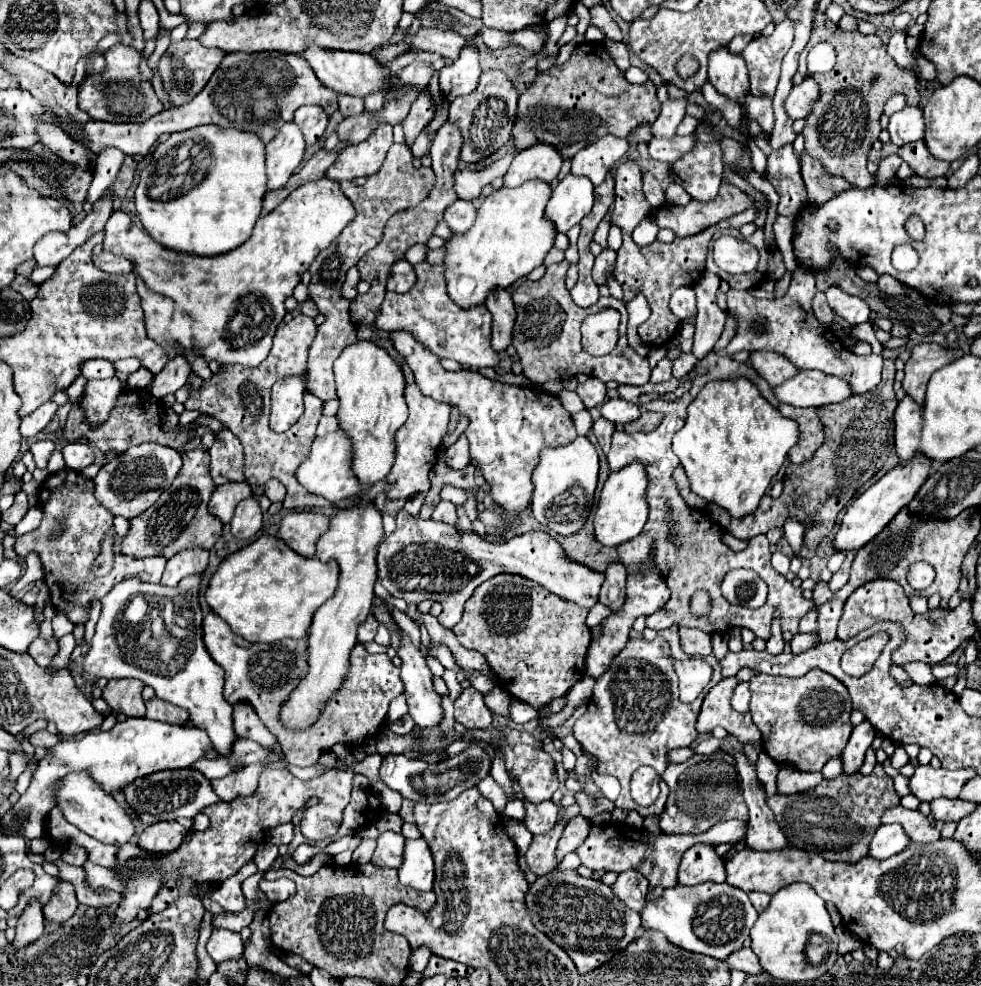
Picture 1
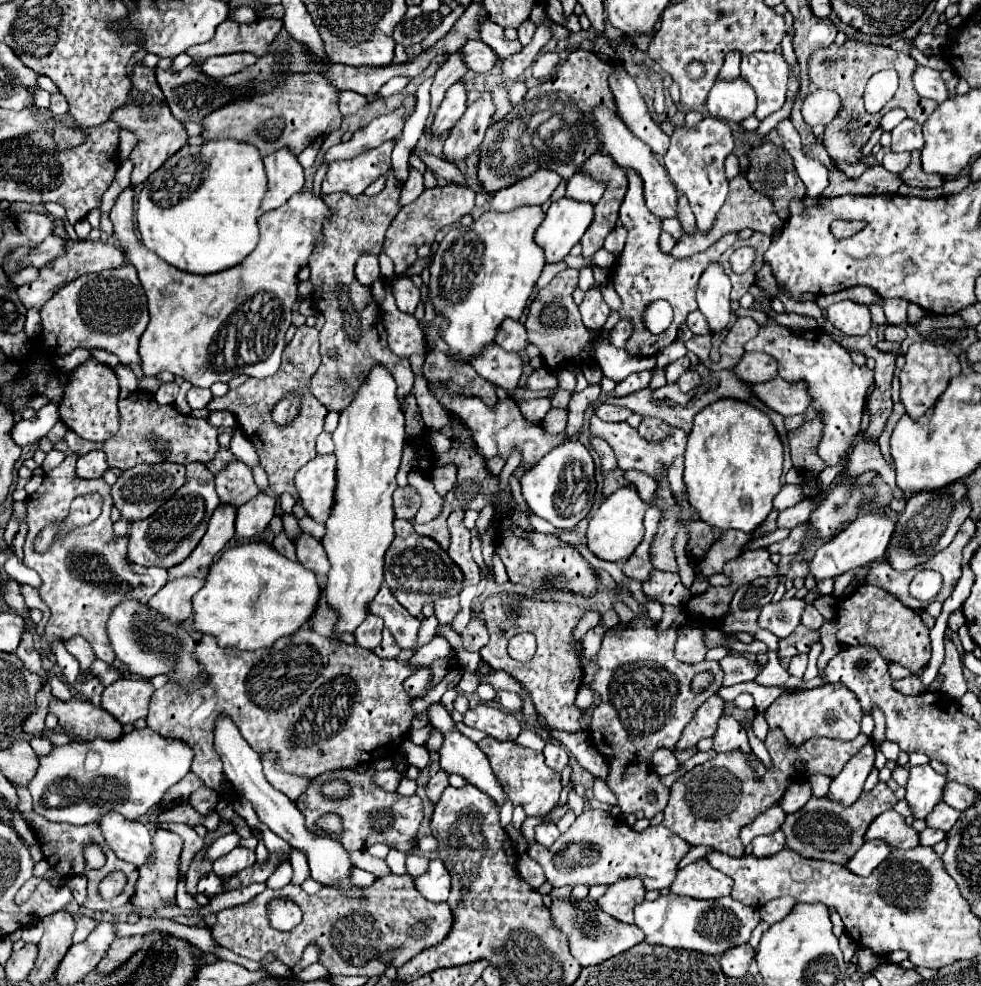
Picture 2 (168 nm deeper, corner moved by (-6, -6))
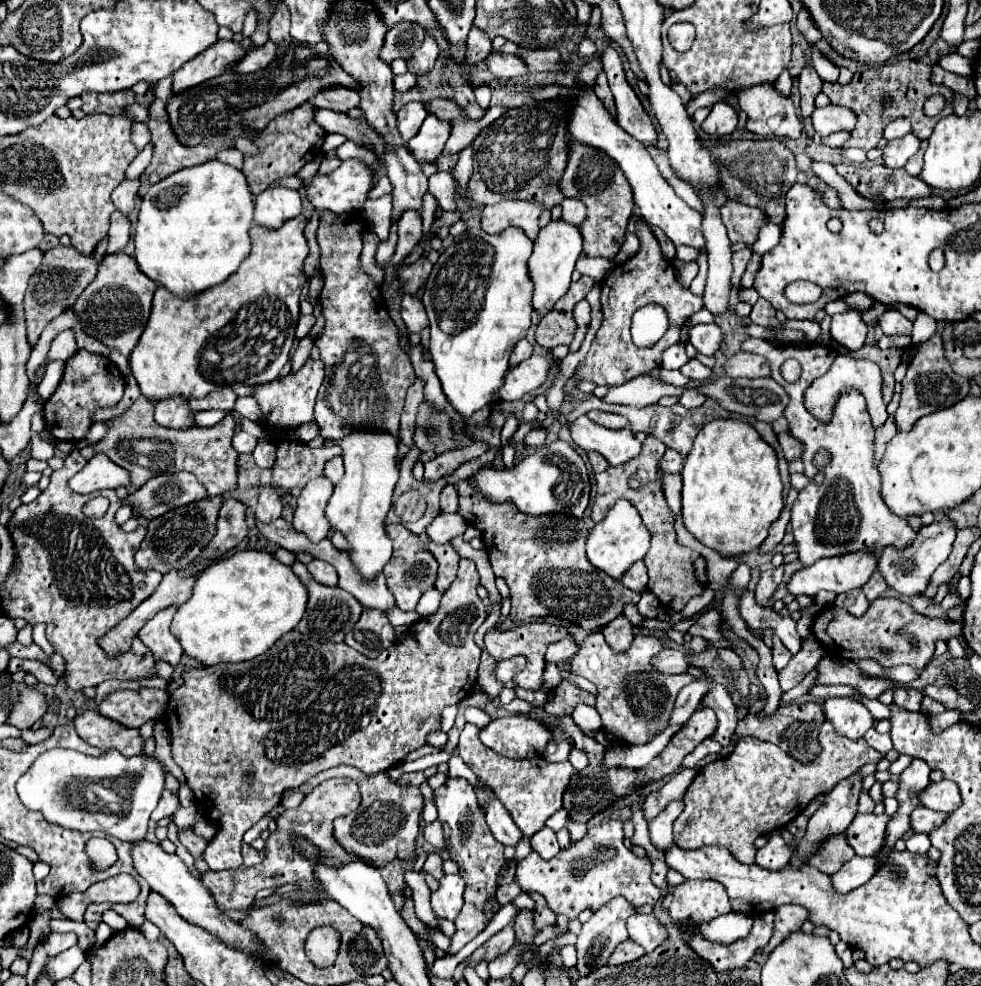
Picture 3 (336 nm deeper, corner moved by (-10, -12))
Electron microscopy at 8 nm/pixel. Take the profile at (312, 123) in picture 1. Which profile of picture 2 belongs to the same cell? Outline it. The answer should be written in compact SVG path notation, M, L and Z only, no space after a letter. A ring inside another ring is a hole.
M318 137L318 139L314 139L300 155L298 155L298 161L300 161L300 165L304 167L304 169L308 169L308 167L312 167L312 163L314 163L314 159L316 159L316 155L318 155L318 151L320 151L320 145L322 145L322 137Z

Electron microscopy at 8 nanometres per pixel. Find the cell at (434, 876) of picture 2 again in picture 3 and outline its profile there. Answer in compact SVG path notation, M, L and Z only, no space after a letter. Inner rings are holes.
M444 875L440 887L432 893L432 909L438 917L454 921L458 911L462 909L462 893L464 881L460 875Z

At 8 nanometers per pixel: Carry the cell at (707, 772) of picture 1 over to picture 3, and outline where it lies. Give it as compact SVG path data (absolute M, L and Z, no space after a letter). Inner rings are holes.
M830 723L820 729L820 753L814 761L802 763L778 745L754 737L742 737L736 749L714 763L704 765L684 795L684 811L674 821L674 841L682 849L700 849L706 845L726 847L740 863L754 863L754 841L766 831L774 831L794 817L822 793L828 793L838 781L858 771L866 763L882 759L864 739L850 741L838 733Z

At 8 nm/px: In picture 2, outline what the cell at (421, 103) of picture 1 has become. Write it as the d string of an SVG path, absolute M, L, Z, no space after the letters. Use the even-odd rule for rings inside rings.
M456 51L456 53L450 53L450 57L446 59L446 63L436 71L434 75L434 83L432 83L432 89L430 89L430 95L432 95L432 111L428 115L428 123L432 123L432 113L436 111L436 107L442 103L444 99L444 93L450 85L454 85L456 81L460 81L464 77L464 73L468 71L466 63L462 61L462 53Z

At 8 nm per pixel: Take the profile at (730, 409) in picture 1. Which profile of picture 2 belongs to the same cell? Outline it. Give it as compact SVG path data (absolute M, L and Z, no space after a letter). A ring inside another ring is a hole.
M720 399L710 407L702 409L694 417L694 427L688 435L688 445L684 453L684 475L682 475L688 503L698 513L700 521L708 523L710 527L740 529L744 533L752 533L768 517L768 513L772 511L772 499L782 489L780 483L782 461L784 461L784 447L768 415L764 415L762 411L744 401Z

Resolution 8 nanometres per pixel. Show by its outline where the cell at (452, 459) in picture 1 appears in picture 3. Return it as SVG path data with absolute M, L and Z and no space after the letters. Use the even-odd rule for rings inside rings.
M448 483L440 493L440 509L448 513L454 513L458 509L458 493L452 483Z

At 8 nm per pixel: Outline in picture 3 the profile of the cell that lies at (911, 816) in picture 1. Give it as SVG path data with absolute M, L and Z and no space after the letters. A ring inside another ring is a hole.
M858 813L858 817L854 817L850 829L846 829L846 835L850 837L850 845L856 855L878 855L884 851L882 847L886 841L888 821L890 817L886 813Z

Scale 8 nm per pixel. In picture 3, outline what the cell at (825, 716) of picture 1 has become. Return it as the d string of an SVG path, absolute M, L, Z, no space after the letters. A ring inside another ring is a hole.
M830 697L830 699L826 699L824 717L826 717L826 721L830 721L834 725L836 733L840 733L840 735L844 735L848 739L864 737L864 733L874 725L874 719L872 719L870 711L860 701L856 701L852 697Z

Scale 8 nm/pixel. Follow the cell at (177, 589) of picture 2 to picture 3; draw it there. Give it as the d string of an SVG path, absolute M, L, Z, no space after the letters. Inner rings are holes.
M170 605L168 609L162 609L162 613L156 613L156 617L152 617L138 633L138 637L154 653L154 659L168 661L174 667L178 665L178 661L182 657L182 645L180 645L178 637L170 631L170 623L172 623L178 607L180 605Z

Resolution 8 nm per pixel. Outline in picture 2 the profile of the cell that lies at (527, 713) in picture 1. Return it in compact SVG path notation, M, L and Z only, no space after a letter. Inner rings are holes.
M500 691L500 693L496 693L496 701L498 701L504 709L508 709L508 711L520 711L520 709L522 709L522 699L520 699L518 695L510 693L510 691Z

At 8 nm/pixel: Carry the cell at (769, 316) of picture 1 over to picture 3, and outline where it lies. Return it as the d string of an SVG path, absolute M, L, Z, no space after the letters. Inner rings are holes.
M746 339L740 345L742 351L756 353L766 357L770 363L770 377L778 381L790 395L790 405L786 407L784 417L788 419L790 433L800 439L804 447L804 475L814 477L818 473L818 467L814 465L814 455L820 449L826 449L830 453L830 463L824 467L824 483L814 485L810 483L804 487L796 499L796 505L792 509L792 531L796 539L796 553L804 565L814 565L822 557L834 557L848 551L860 551L860 549L872 549L876 553L882 551L886 545L894 547L906 547L910 541L914 541L914 531L906 523L904 517L894 515L888 505L884 503L880 495L882 479L878 469L874 467L874 429L870 425L870 415L866 413L866 399L860 391L850 389L838 395L832 419L828 423L822 423L816 419L804 405L804 395L814 379L822 377L832 361L836 359L836 349L826 345L774 345L768 339ZM786 359L796 359L802 365L802 375L798 381L788 383L780 367Z

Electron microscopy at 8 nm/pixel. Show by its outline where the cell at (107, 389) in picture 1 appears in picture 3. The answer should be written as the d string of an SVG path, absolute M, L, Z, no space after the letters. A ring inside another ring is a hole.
M78 351L66 361L64 379L58 385L56 393L44 403L44 419L50 435L60 441L82 441L92 427L92 417L96 409L114 407L124 395L124 377L118 367L106 359L92 355L88 351Z

